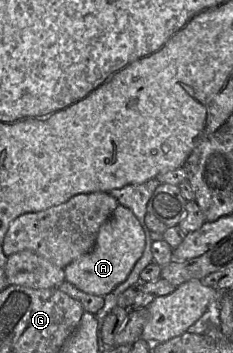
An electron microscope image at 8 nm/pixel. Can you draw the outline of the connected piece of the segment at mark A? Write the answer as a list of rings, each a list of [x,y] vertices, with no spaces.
[[[119,204],[110,219],[100,227],[94,248],[64,268],[65,281],[85,293],[104,297],[127,279],[134,265],[141,258],[145,244],[145,233],[139,220],[129,208]]]

